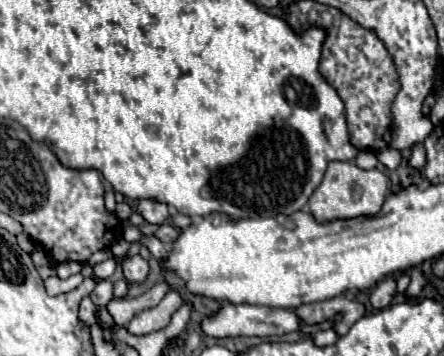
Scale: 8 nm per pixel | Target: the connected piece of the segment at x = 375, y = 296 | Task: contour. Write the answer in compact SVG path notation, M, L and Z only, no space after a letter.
M386 278L376 284L376 288L370 294L370 302L374 308L386 308L392 304L392 298L396 294L396 282L392 278Z

